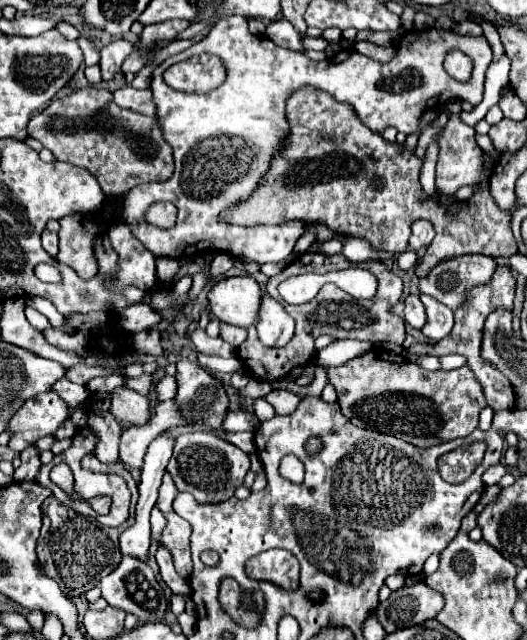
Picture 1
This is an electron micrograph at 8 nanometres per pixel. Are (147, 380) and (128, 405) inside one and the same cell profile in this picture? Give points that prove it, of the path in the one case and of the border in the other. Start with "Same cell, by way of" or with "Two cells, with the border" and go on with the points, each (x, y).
Two cells, with the border (124, 384), (127, 387), (130, 387), (131, 389), (138, 391), (141, 395), (148, 396)

